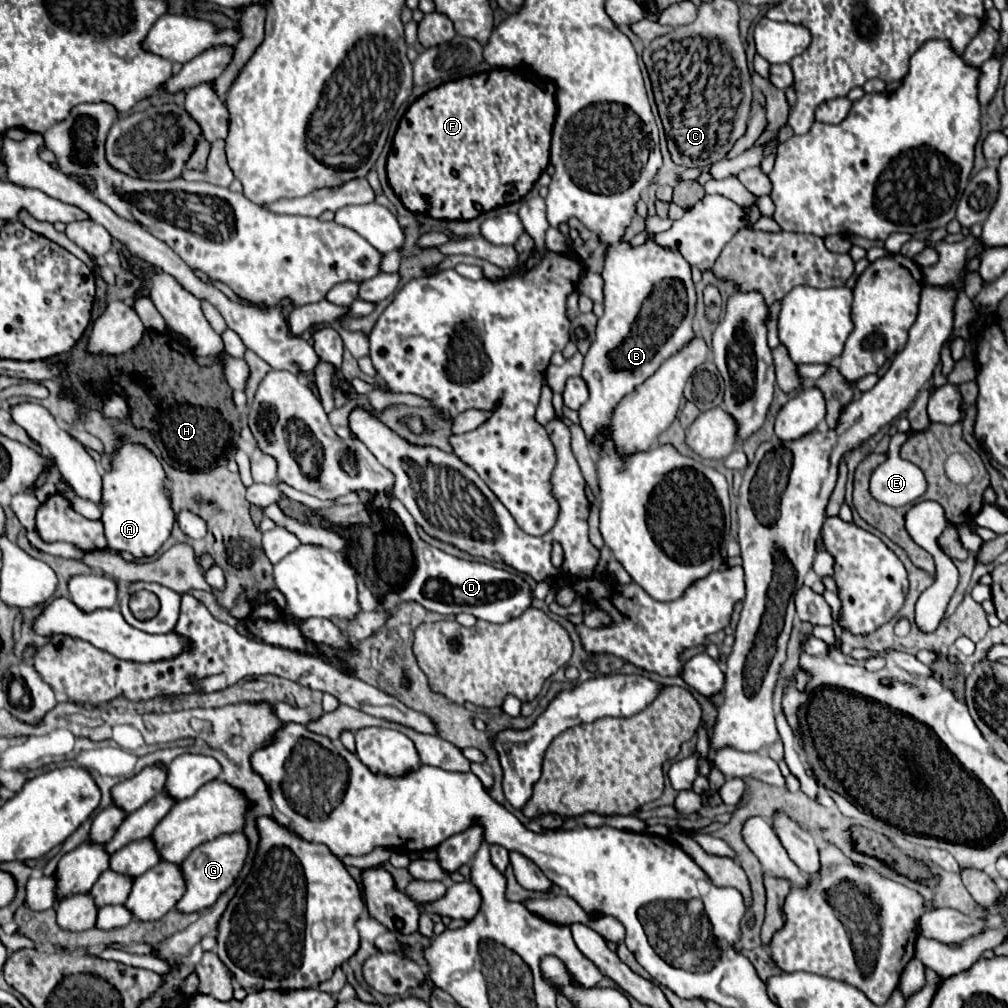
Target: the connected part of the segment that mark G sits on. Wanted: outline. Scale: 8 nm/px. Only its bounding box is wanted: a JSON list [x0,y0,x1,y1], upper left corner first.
[177,832,249,912]

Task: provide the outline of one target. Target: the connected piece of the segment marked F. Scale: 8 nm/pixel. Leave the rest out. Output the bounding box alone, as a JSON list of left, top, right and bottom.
[387,70,555,220]

